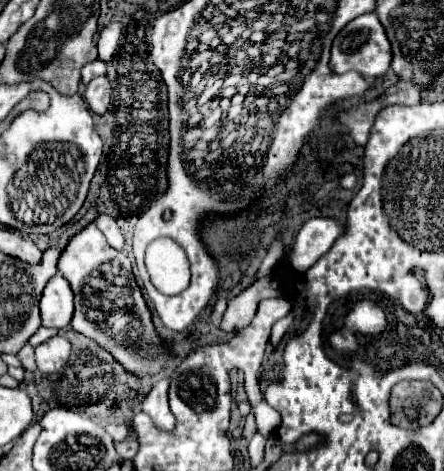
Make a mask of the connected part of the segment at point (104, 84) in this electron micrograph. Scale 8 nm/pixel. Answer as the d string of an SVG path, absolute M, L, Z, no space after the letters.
M96 77L92 79L88 85L86 85L86 91L84 91L84 99L88 103L88 107L102 115L108 105L110 105L110 95L112 95L112 87L110 87L110 81L106 77Z

